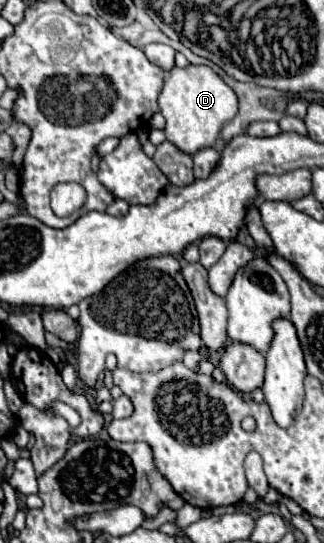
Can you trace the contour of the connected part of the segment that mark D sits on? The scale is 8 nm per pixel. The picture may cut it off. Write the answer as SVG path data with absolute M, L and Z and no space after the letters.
M189 65L187 69L173 67L159 95L159 109L167 119L167 141L179 151L195 155L205 147L213 147L221 127L237 115L237 95L207 65Z

